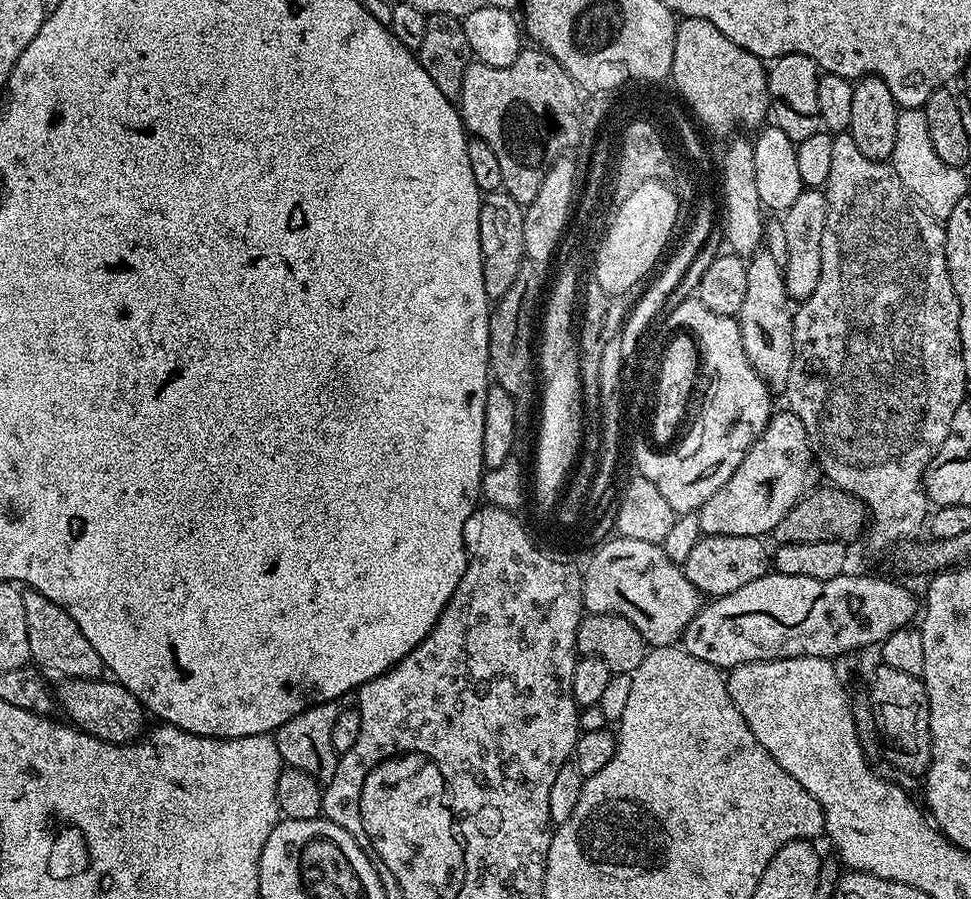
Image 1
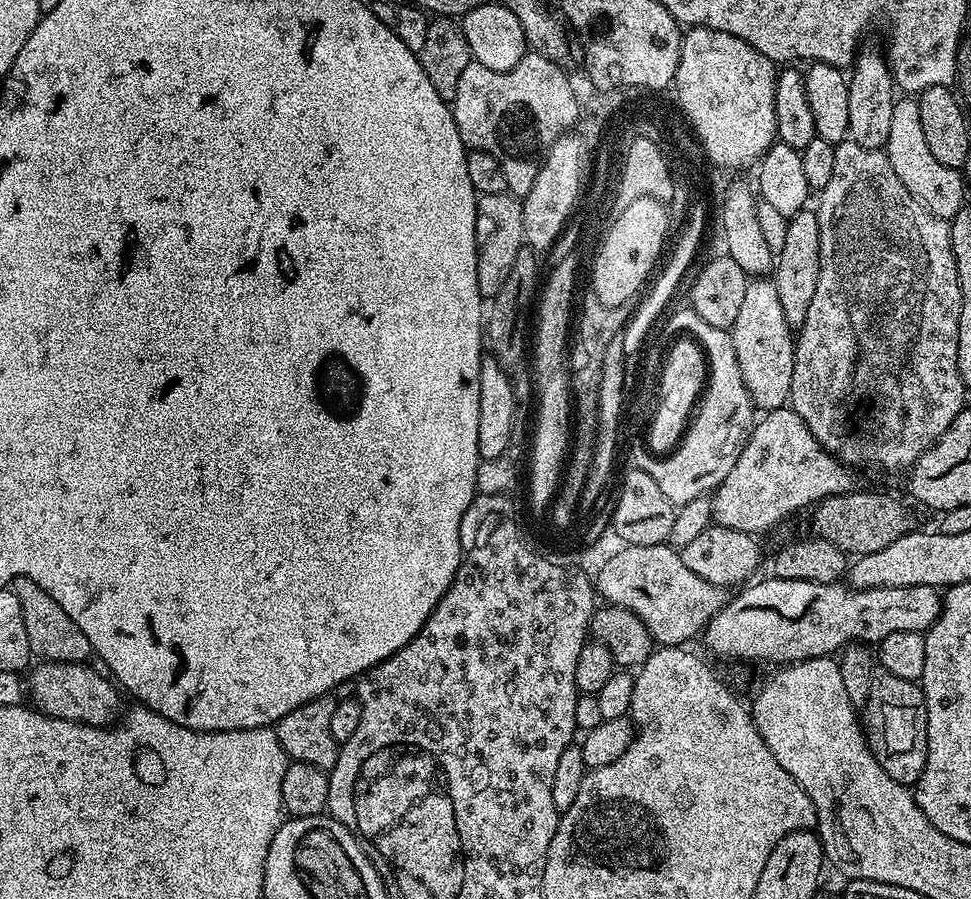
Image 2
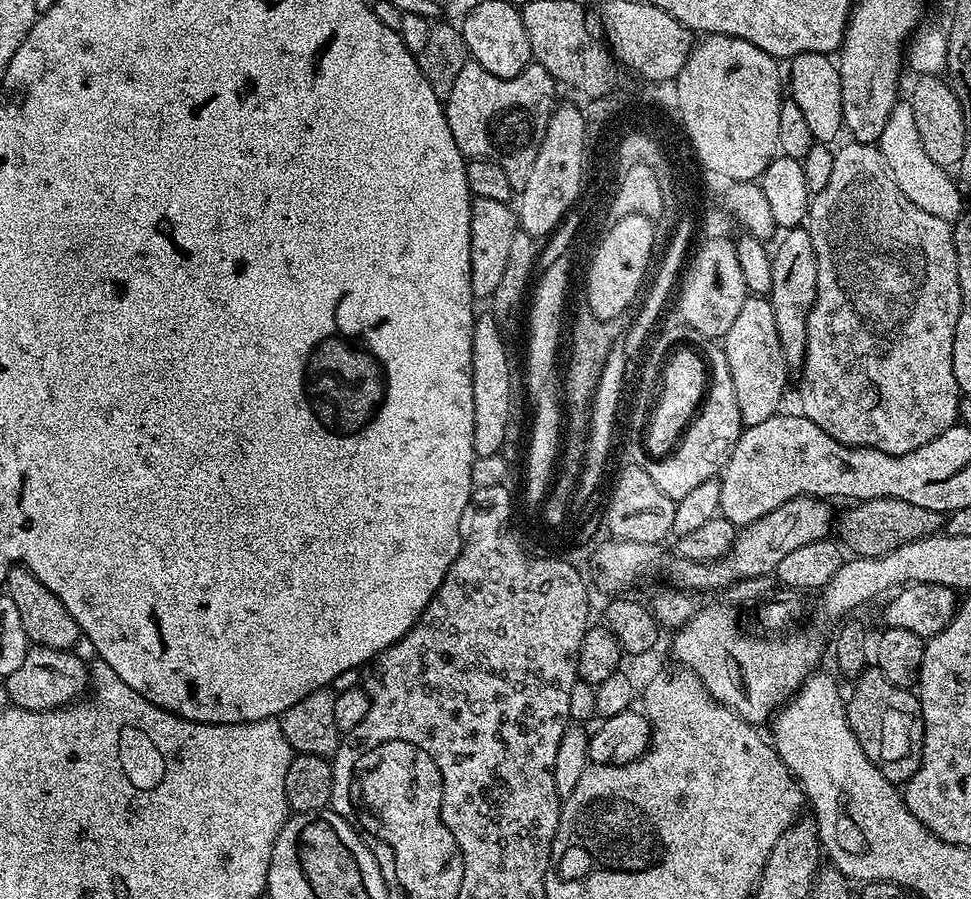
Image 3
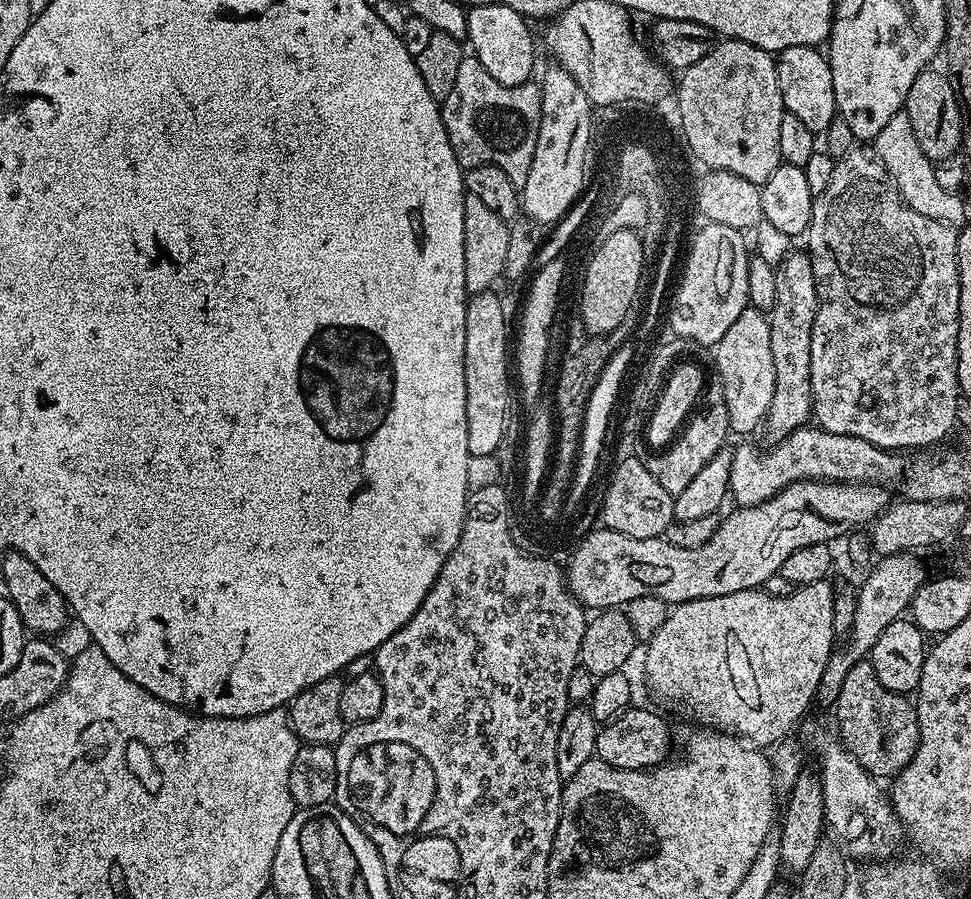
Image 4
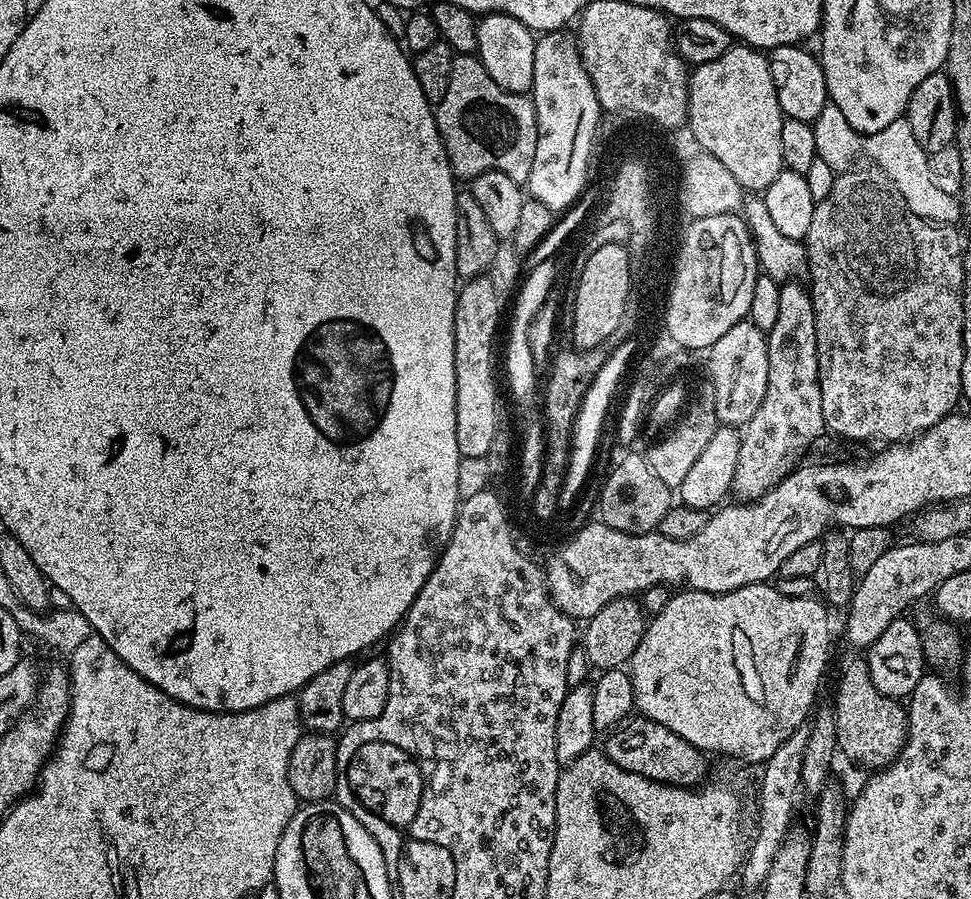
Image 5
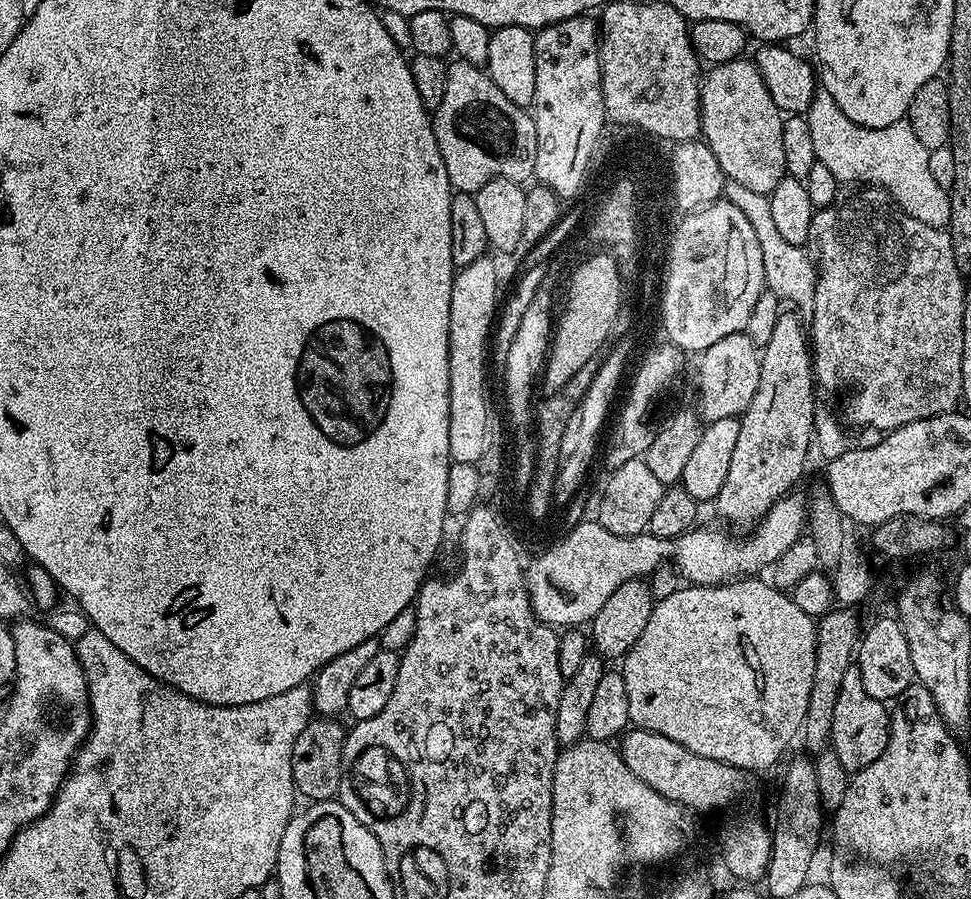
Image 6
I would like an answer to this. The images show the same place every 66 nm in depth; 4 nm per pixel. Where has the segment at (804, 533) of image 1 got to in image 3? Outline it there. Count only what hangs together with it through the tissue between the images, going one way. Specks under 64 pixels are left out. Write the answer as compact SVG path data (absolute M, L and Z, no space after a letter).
M894 498L859 501L847 508L850 509L843 514L840 524L838 520L839 539L854 552L853 555L861 559L884 557L906 542L937 535L943 529L946 519L943 513Z

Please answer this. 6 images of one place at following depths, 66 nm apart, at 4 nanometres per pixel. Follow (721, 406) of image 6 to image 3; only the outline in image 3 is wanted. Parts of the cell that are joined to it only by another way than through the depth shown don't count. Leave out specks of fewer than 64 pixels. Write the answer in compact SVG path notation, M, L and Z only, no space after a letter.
M749 295L742 302L742 310L738 310L738 318L734 318L734 326L726 330L722 347L726 362L730 362L730 378L734 378L734 398L738 398L738 410L744 428L758 426L758 422L766 422L766 418L777 415L781 411L784 391L788 388L790 369L782 358L771 299Z

